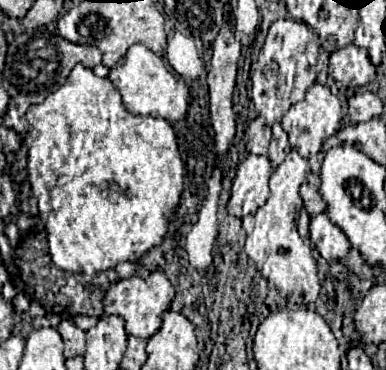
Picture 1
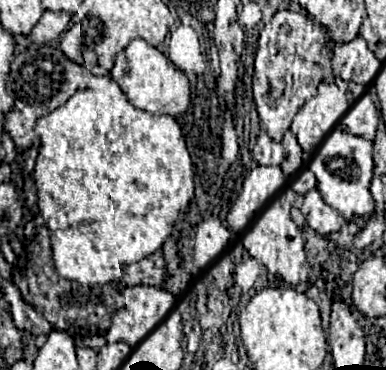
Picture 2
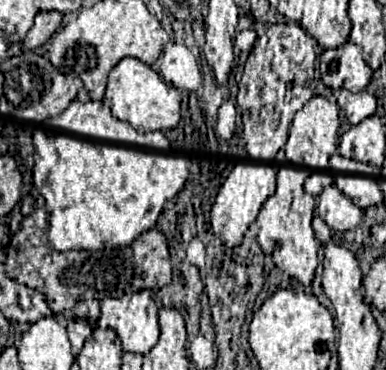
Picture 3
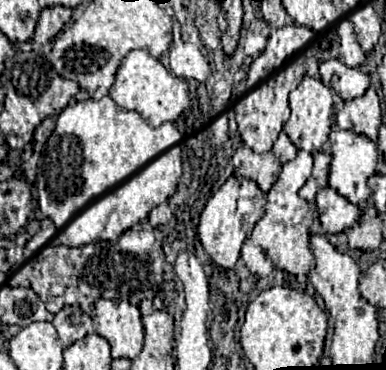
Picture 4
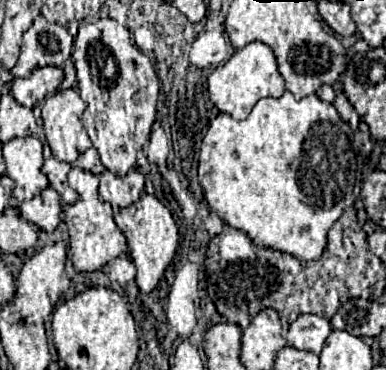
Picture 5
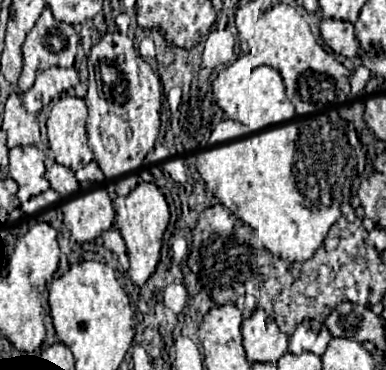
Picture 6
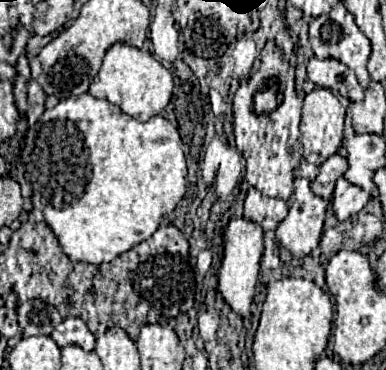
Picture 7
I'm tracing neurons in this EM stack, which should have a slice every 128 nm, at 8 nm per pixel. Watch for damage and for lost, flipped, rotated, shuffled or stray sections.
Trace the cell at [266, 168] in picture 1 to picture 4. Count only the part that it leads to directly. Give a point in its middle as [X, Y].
[223, 229]

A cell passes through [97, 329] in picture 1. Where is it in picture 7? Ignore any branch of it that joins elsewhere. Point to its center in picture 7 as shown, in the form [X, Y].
[82, 369]

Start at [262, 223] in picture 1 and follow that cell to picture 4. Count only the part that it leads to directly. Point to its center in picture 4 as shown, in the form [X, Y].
[284, 234]

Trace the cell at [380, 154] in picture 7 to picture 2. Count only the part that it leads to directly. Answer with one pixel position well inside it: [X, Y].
[343, 163]

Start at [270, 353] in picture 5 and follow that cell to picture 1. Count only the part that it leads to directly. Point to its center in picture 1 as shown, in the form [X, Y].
[140, 301]

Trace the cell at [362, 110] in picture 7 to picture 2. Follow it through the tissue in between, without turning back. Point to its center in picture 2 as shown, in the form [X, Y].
[360, 117]

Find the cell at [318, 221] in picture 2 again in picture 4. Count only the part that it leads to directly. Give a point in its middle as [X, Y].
[336, 214]

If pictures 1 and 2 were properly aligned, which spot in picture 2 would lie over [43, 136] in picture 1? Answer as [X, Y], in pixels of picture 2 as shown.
[49, 148]

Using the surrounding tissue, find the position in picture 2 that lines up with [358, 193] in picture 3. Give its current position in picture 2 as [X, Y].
[345, 192]

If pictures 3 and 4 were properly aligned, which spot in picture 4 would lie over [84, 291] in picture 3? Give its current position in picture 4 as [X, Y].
[76, 289]

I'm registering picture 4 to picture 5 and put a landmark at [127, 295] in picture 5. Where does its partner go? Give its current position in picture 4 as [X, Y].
[252, 288]

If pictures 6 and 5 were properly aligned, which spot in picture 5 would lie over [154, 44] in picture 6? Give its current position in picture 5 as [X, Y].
[150, 39]

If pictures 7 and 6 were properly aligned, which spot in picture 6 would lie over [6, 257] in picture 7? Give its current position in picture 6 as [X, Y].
[377, 258]

